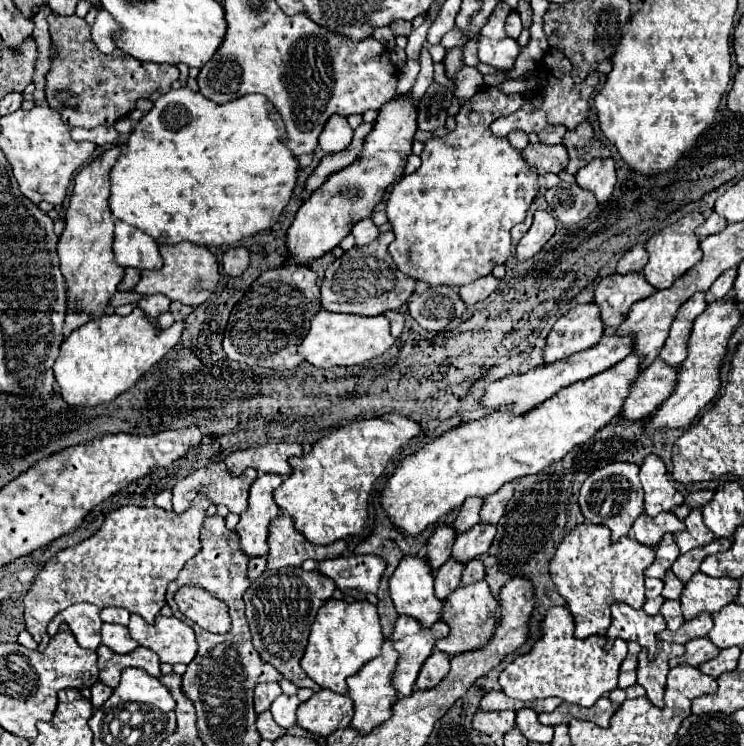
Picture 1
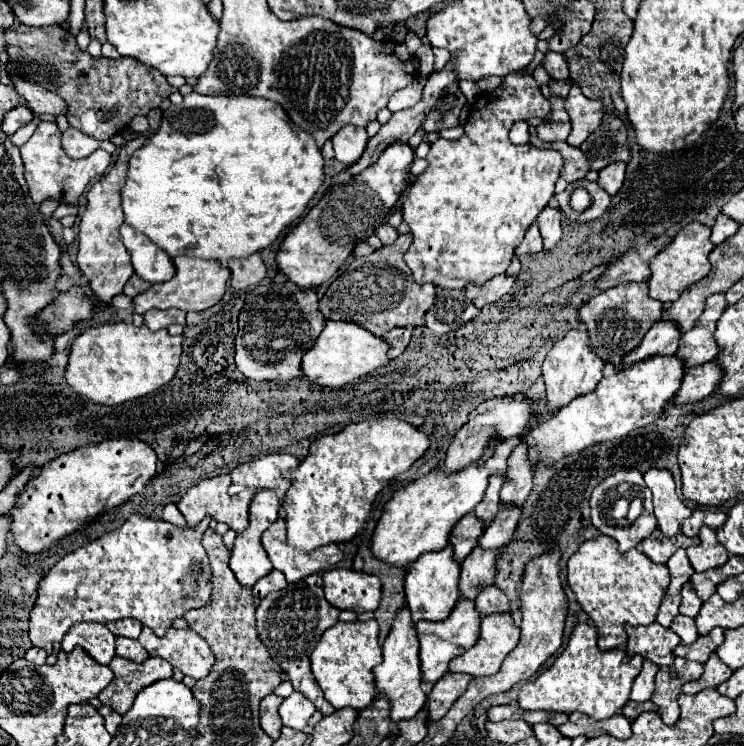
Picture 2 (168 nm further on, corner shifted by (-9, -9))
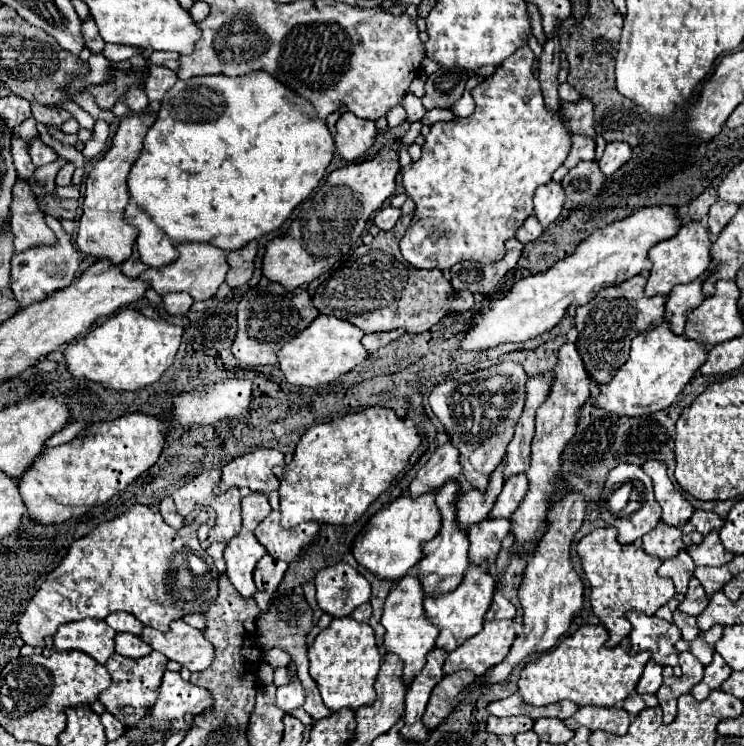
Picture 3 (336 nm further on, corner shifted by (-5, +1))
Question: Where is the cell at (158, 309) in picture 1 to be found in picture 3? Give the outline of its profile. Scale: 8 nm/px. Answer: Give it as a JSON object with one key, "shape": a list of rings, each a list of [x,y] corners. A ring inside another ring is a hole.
{"shape":[[[168,293],[168,295],[164,295],[164,309],[168,311],[168,315],[182,315],[190,309],[192,303],[194,301],[188,293]]]}

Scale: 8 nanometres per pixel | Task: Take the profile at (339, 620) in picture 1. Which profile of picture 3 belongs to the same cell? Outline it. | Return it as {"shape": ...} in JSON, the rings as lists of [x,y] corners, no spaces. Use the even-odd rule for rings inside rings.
{"shape":[[[350,617],[332,619],[332,623],[316,635],[308,649],[308,657],[310,675],[318,683],[320,695],[330,711],[338,711],[342,707],[358,709],[374,701],[374,679],[382,665],[382,655],[368,623],[358,623]]]}

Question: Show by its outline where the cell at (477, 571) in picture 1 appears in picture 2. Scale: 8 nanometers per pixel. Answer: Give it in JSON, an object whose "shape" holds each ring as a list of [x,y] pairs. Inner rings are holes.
{"shape":[[[494,585],[482,589],[482,593],[476,597],[476,607],[482,615],[492,613],[510,613],[510,601],[508,597]]]}

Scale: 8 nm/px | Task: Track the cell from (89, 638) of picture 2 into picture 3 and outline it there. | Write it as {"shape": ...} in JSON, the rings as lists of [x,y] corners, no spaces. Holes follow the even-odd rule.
{"shape":[[[82,619],[62,625],[54,635],[54,645],[58,651],[80,649],[104,665],[114,653],[114,635],[116,631],[108,629],[106,621]]]}

